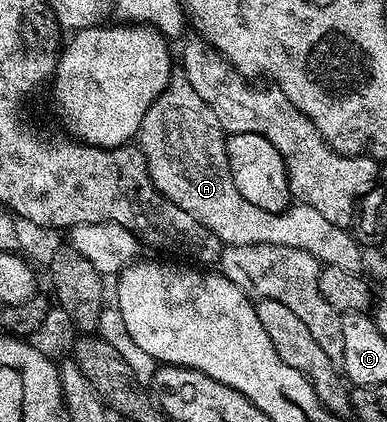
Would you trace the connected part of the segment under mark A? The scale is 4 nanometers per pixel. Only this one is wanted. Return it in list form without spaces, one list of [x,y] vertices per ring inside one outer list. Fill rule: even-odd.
[[[186,77],[172,78],[164,91],[149,105],[148,112],[140,123],[137,134],[139,152],[145,157],[149,177],[153,185],[165,198],[173,201],[185,213],[197,217],[207,231],[214,233],[226,246],[233,245],[289,245],[293,249],[305,249],[320,264],[340,267],[346,271],[355,271],[359,263],[359,247],[355,244],[356,236],[346,227],[333,225],[333,221],[321,217],[317,209],[296,202],[286,211],[269,213],[265,209],[257,209],[257,205],[249,205],[241,193],[237,193],[237,185],[233,185],[233,177],[229,173],[227,160],[227,135],[223,126],[217,121],[217,113],[197,97],[197,89],[189,85]]]

